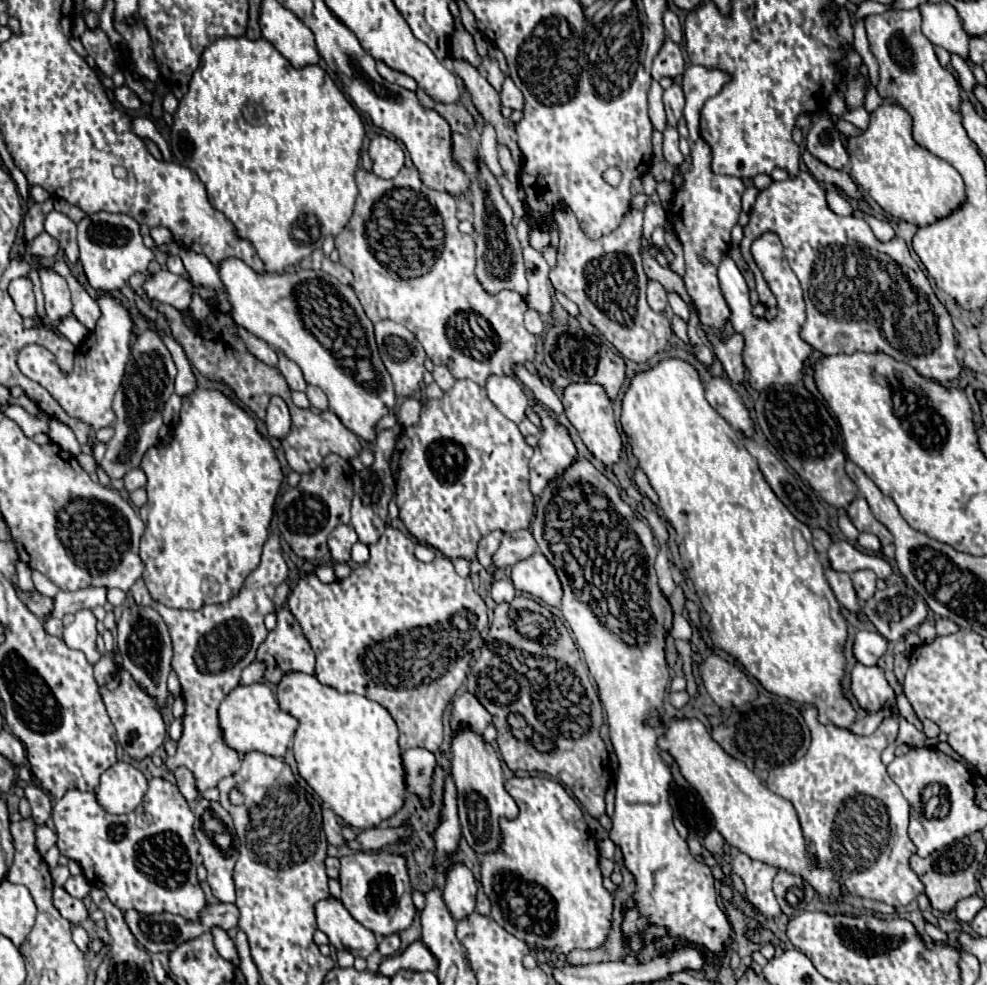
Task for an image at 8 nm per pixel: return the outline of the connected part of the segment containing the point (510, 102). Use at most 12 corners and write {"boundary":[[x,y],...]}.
{"boundary":[[505,78],[501,90],[503,106],[523,110],[523,94],[511,80]]}

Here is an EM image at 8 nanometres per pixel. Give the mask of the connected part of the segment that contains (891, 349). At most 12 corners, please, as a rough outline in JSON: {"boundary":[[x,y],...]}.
{"boundary":[[809,172],[757,194],[741,254],[775,230],[801,338],[959,378],[953,324],[905,240],[837,216]]}

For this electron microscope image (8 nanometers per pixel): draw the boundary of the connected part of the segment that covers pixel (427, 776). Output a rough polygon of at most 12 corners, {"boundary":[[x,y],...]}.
{"boundary":[[425,748],[401,752],[405,788],[431,806],[435,756]]}

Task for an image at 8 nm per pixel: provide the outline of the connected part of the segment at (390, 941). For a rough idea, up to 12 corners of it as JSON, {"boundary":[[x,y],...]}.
{"boundary":[[399,936],[379,938],[381,956],[393,956],[399,950]]}

